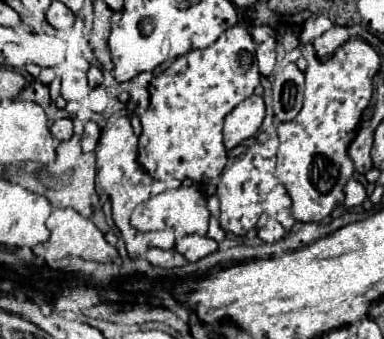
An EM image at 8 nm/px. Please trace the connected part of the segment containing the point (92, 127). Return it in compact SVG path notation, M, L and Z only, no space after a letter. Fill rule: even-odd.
M89 120L89 122L85 122L85 132L83 132L83 150L85 152L95 152L97 150L97 142L99 142L101 134L101 129L99 126L93 122L93 120Z

